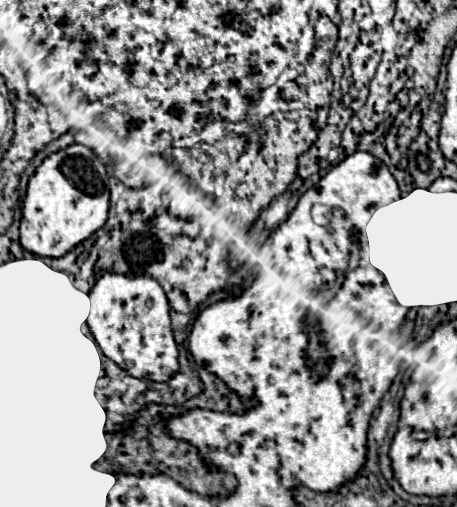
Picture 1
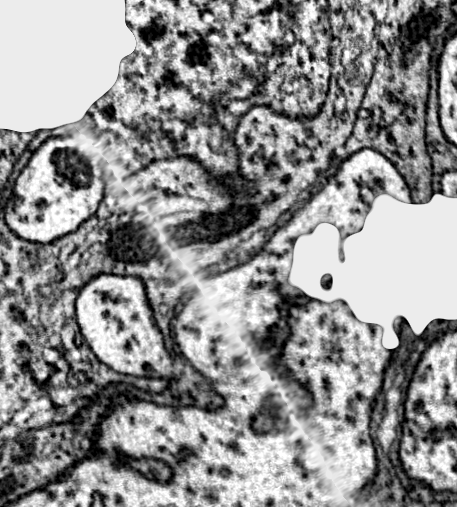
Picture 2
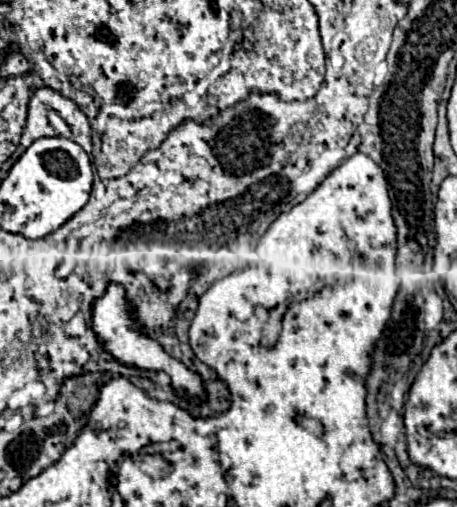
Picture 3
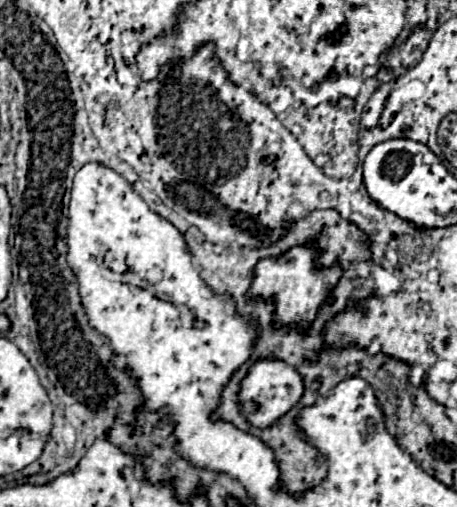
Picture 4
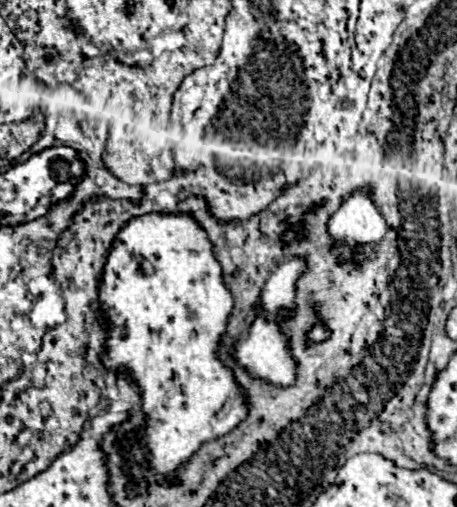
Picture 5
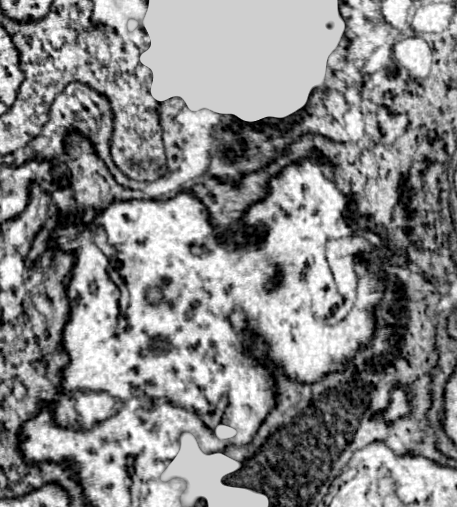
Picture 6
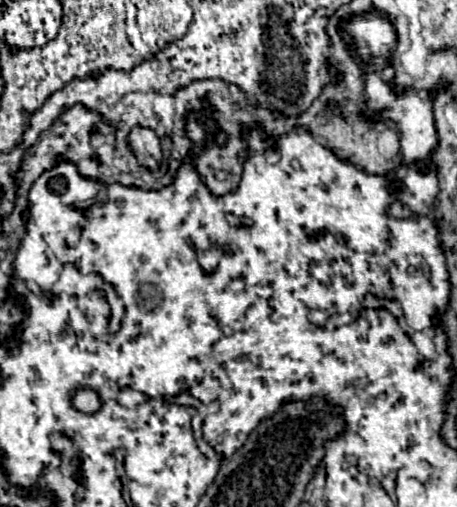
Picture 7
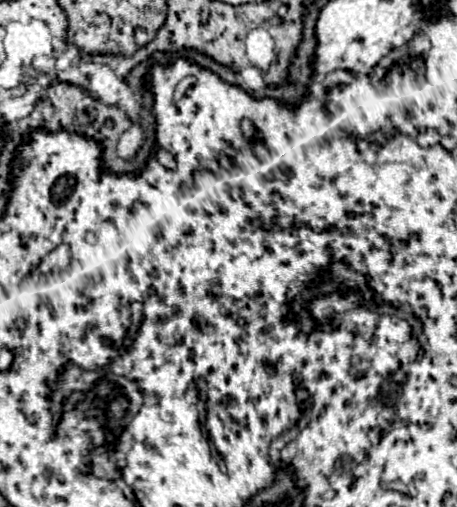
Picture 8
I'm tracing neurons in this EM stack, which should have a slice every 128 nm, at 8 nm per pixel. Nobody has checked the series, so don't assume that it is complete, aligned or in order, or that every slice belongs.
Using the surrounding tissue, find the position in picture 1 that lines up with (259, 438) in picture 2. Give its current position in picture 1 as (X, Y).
(259, 430)

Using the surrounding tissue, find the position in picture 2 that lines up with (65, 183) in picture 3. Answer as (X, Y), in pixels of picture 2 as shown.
(71, 185)

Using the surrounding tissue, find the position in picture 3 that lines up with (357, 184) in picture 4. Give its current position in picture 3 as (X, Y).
(93, 184)

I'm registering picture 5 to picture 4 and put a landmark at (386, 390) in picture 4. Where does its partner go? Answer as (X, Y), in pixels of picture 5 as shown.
(75, 391)

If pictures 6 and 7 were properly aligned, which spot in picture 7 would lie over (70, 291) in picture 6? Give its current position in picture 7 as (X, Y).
(67, 281)

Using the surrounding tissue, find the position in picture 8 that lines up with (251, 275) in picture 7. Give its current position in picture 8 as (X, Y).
(258, 269)

